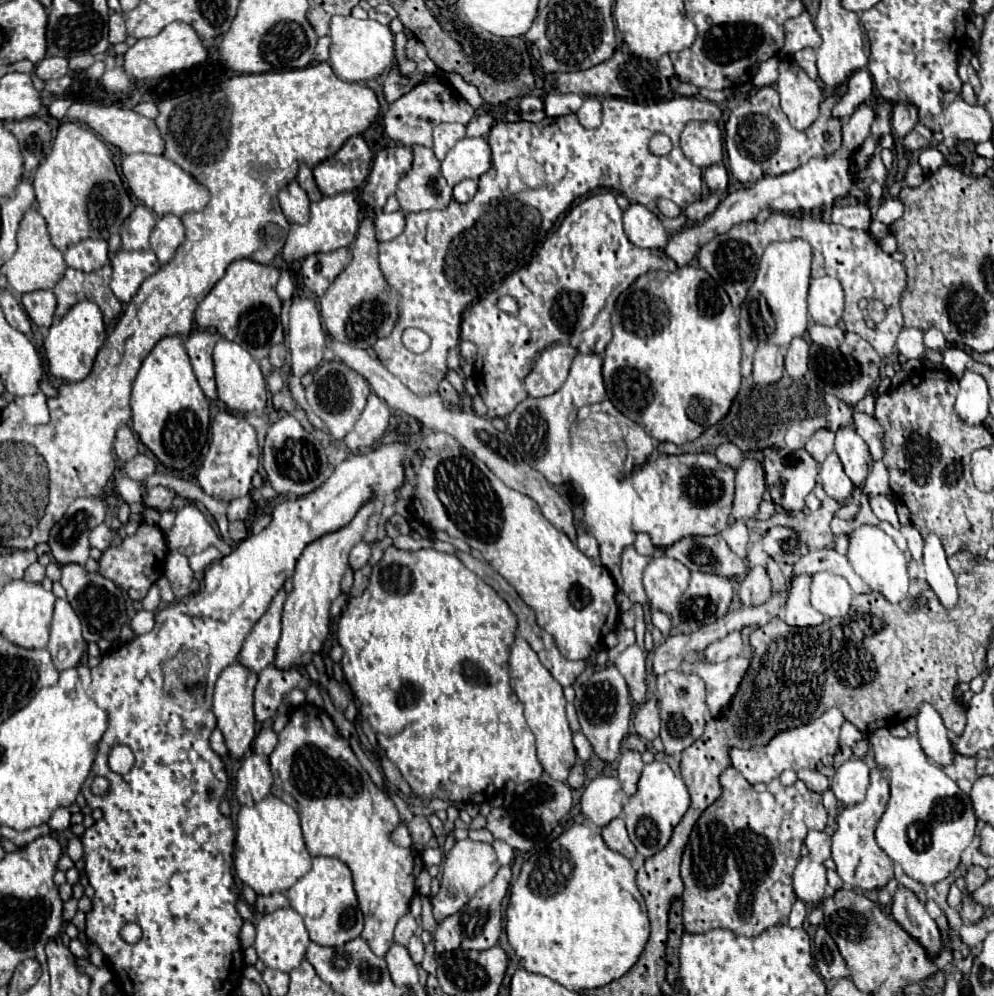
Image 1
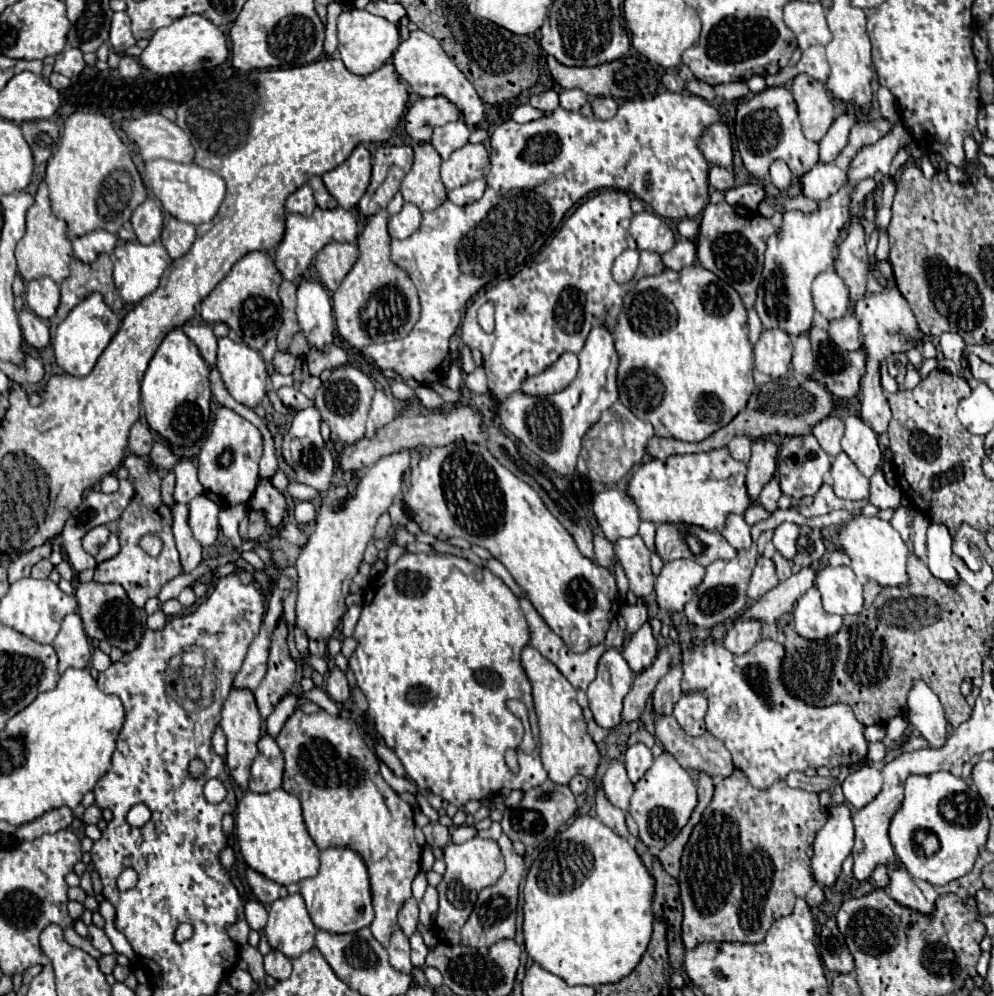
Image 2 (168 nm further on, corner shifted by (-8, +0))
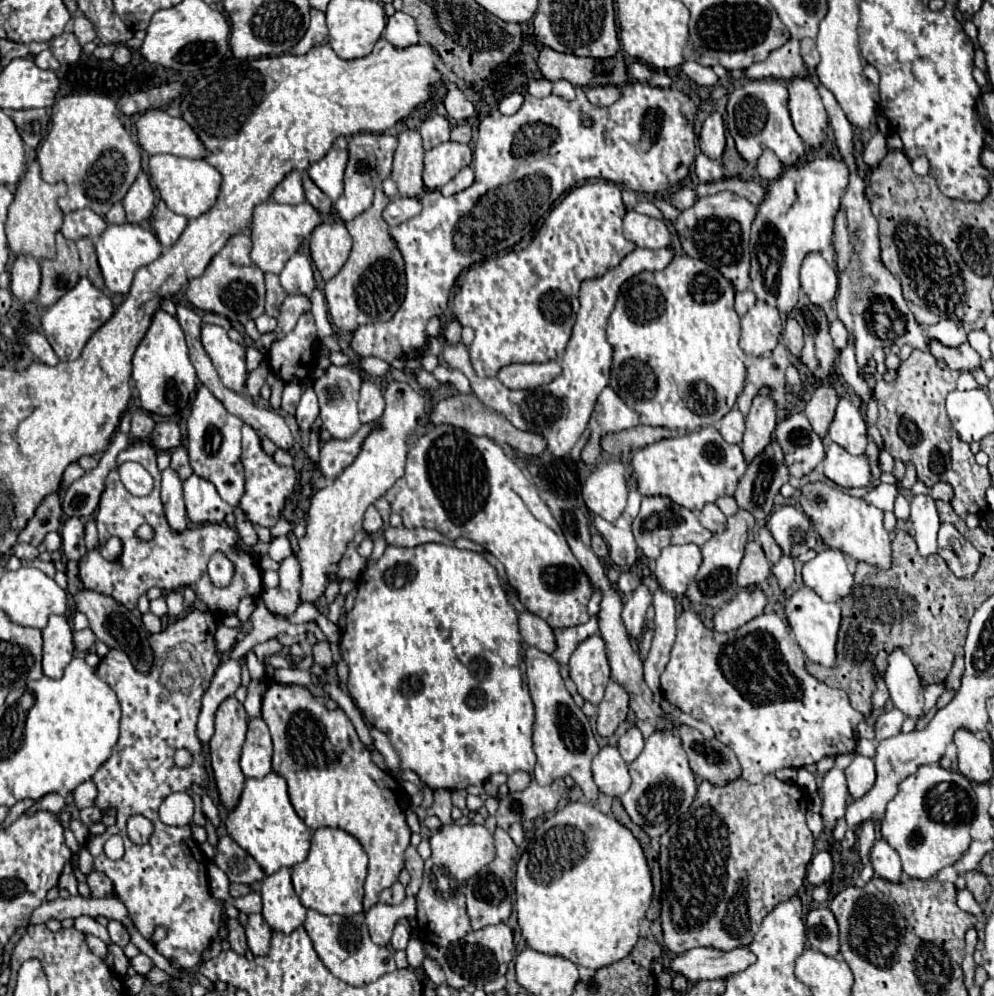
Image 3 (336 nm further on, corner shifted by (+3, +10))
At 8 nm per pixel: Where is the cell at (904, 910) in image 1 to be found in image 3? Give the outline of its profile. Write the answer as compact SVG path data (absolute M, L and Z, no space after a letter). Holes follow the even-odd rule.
M875 842L871 850L871 866L875 874L879 874L887 882L901 882L901 860L899 854L885 842Z

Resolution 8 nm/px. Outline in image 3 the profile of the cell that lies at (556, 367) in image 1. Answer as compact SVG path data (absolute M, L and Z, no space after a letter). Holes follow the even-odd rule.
M549 360L543 364L511 364L499 370L497 378L511 390L527 390L549 384L561 374L561 364Z

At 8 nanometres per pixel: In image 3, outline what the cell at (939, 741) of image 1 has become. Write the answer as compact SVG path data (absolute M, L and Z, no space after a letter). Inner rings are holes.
M899 648L893 650L889 656L885 684L889 688L895 708L899 708L905 716L913 720L919 720L923 716L923 686L919 682L913 662Z

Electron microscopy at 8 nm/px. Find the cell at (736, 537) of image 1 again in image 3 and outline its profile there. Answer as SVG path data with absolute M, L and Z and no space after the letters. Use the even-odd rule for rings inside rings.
M709 504L709 506L703 506L703 510L699 512L697 516L701 520L701 524L711 530L711 532L723 532L727 528L727 516L719 510L717 504Z

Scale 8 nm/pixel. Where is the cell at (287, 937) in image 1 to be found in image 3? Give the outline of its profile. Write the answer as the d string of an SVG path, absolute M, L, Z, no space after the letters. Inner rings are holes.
M281 868L261 882L263 896L263 918L275 930L283 934L295 932L305 922L305 908L299 902L293 884L291 870Z

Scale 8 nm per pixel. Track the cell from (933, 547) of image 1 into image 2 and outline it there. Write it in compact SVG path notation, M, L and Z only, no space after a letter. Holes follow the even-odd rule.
M930 524L928 526L928 540L926 540L926 564L930 572L948 582L958 582L958 572L952 566L952 536L946 526L942 524Z

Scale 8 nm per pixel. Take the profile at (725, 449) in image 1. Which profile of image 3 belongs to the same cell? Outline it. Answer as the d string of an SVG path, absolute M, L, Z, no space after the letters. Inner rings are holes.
M731 410L729 414L725 414L719 424L717 424L719 434L725 438L725 442L729 444L739 444L743 438L743 430L745 430L745 418L739 410Z

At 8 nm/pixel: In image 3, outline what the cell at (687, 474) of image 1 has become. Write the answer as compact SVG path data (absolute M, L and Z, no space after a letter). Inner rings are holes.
M707 426L697 432L665 438L653 446L641 448L635 452L631 468L641 496L667 496L675 504L697 514L705 504L715 502L721 496L735 494L747 462L737 444L727 444L713 426Z

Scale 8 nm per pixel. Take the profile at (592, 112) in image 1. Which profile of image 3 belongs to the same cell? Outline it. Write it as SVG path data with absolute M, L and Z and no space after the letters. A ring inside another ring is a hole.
M593 86L593 88L587 88L585 92L589 102L595 106L609 106L621 96L617 86Z

